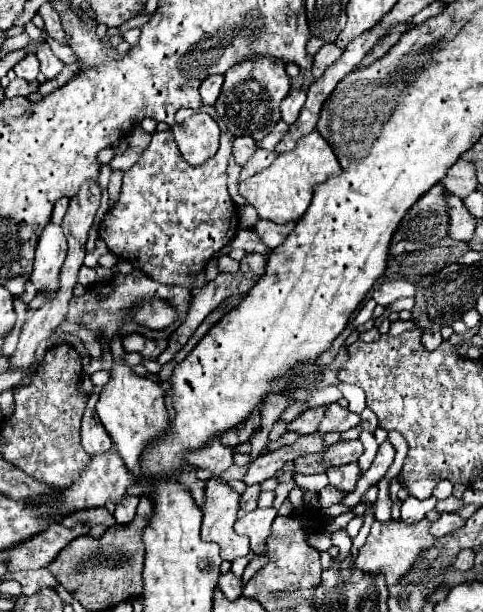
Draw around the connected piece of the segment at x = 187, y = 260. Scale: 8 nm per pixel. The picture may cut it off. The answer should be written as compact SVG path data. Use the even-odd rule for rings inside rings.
M223 121L219 127L221 149L209 163L195 167L181 157L173 131L153 133L149 149L125 171L121 195L101 221L99 239L105 241L109 251L159 283L187 289L205 285L207 261L235 237L239 217L227 191L225 173L235 137L223 127Z

